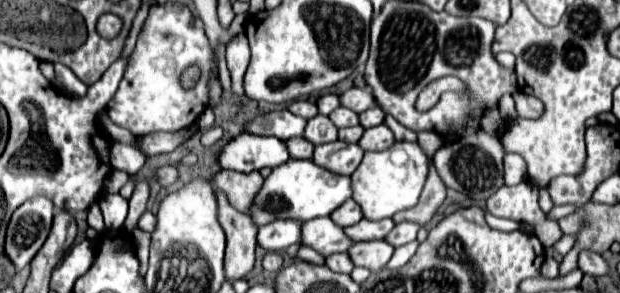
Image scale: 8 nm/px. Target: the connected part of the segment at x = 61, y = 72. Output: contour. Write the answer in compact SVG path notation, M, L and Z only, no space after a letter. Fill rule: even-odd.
M56 62L56 64L54 64L54 70L56 70L56 80L58 80L62 86L66 86L70 92L76 92L78 96L84 96L84 94L88 92L88 86L86 86L84 82L80 82L68 66Z

